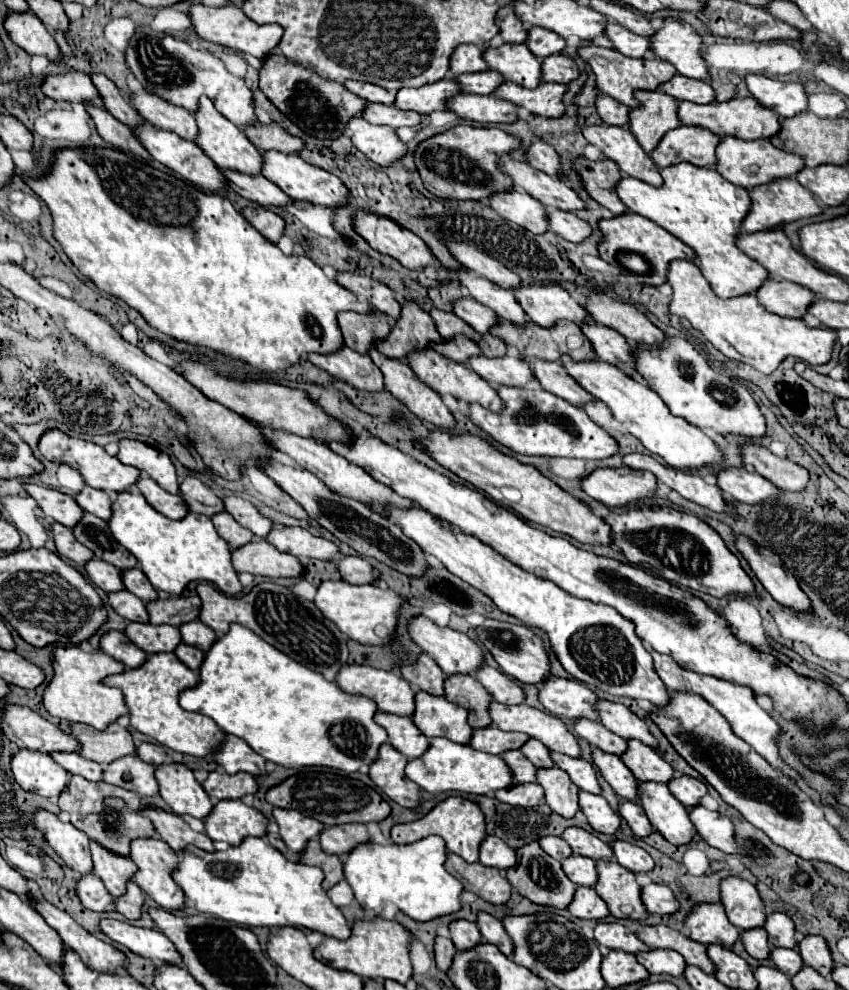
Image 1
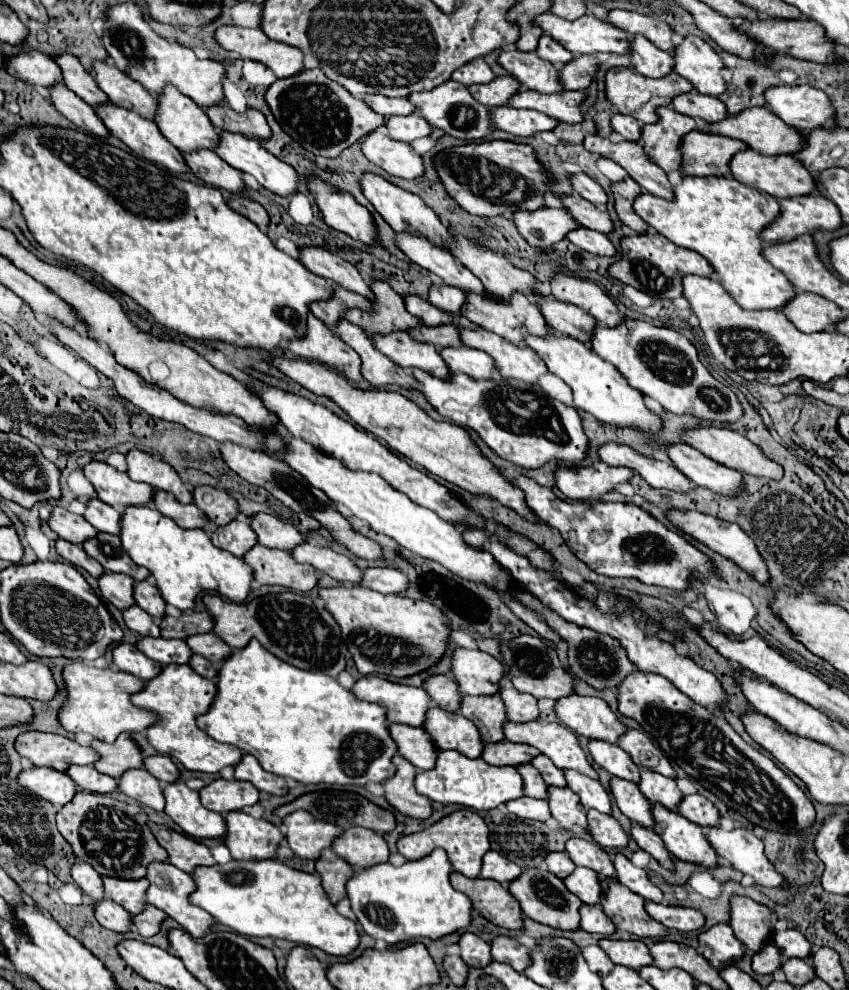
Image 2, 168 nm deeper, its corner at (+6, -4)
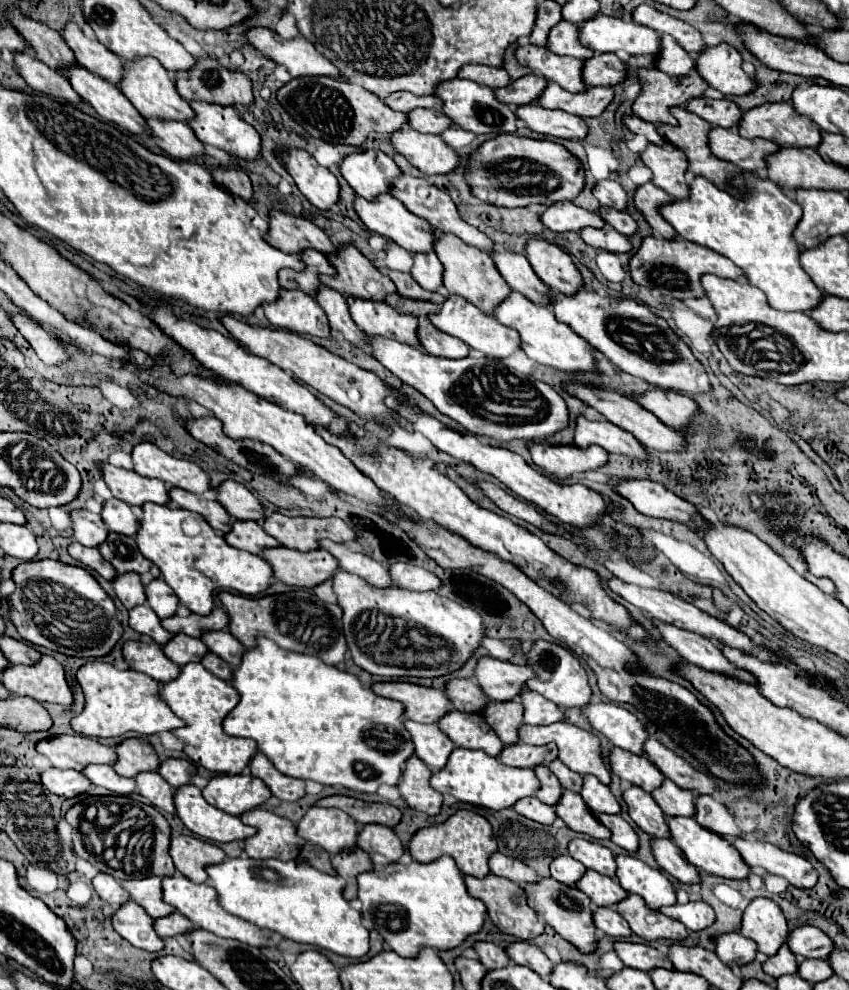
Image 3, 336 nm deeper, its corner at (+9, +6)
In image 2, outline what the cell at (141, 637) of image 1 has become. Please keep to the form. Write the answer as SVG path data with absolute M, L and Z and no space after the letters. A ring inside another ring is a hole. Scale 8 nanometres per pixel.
M142 637L136 647L160 665L168 663L188 663L192 651L188 649L184 639L164 639L164 637Z

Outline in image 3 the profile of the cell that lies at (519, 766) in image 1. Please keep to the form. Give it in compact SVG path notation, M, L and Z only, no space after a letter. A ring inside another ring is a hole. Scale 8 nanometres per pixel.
M535 767L535 773L541 781L541 791L537 791L535 797L547 805L557 805L563 795L563 787L557 777L549 771L549 767Z

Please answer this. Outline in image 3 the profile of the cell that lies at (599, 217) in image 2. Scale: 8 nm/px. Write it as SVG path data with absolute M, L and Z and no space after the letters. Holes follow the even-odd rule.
M601 209L599 215L605 217L607 223L613 229L617 229L619 233L623 233L625 237L631 237L637 231L637 221L629 213L621 213L621 211L613 211L613 209L609 209L609 213L605 213L605 209Z

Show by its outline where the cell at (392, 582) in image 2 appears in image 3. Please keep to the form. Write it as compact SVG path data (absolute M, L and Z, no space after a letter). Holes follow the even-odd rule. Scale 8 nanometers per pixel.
M395 563L389 569L389 573L393 575L397 587L411 589L411 591L437 591L443 585L435 573L409 563Z

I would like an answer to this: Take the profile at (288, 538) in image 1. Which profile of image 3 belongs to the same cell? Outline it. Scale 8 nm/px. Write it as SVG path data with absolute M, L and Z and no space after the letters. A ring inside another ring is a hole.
M325 539L325 543L321 543L321 547L327 549L333 557L339 559L339 565L341 565L343 571L355 573L361 579L365 579L367 583L373 583L375 587L391 587L393 585L389 569L385 565L377 563L375 559L371 559L369 555L353 551L347 545L333 543L333 541L327 541L327 539Z

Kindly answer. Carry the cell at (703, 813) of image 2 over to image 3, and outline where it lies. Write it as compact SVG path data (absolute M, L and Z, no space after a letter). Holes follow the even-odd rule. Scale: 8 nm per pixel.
M697 797L695 821L699 825L707 827L709 831L723 835L723 837L743 837L745 835L739 829L735 817L729 813L729 809L725 805L721 805L719 801L715 801L713 797L709 797L709 799Z

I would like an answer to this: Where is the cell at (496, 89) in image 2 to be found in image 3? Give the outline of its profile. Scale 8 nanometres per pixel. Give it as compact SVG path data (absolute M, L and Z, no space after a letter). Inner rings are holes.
M525 75L521 79L513 81L509 87L503 87L501 91L495 91L495 95L497 95L497 99L501 99L501 103L509 103L513 107L531 105L543 95L547 83L549 81L545 77Z

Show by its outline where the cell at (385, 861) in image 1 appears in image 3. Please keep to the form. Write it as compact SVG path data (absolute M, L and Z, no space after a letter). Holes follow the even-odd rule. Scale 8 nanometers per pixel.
M441 857L435 863L393 863L387 865L383 871L369 871L361 873L359 877L359 901L363 903L361 915L363 919L371 921L373 927L381 933L385 943L401 957L417 957L423 947L449 951L459 947L469 935L477 935L483 929L487 907L483 901L471 897L467 893L463 873L457 869L455 861L451 857Z

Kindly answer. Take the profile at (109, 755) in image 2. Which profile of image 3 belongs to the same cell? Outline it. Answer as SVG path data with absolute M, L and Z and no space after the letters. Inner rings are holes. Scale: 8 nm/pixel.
M127 739L115 747L119 759L113 769L121 777L135 777L143 771L157 771L161 761L147 739Z

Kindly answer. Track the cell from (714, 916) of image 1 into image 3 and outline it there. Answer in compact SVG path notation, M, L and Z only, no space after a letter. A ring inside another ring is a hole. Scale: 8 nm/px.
M729 933L729 935L721 935L717 939L715 953L729 967L731 965L747 965L755 959L757 945L751 939L743 937L741 933Z

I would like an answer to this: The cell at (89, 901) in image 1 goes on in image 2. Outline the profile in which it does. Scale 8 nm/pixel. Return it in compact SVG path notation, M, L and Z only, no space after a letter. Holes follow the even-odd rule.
M100 899L94 903L94 913L96 913L96 919L102 927L108 927L108 929L120 931L120 933L128 931L132 915L124 907L120 907L118 903L114 903L110 899Z

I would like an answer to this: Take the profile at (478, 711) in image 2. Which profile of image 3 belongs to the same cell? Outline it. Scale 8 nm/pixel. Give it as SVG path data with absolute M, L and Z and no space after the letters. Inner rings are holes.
M519 697L509 703L489 701L481 715L505 745L519 743L519 727L523 725L523 705Z

